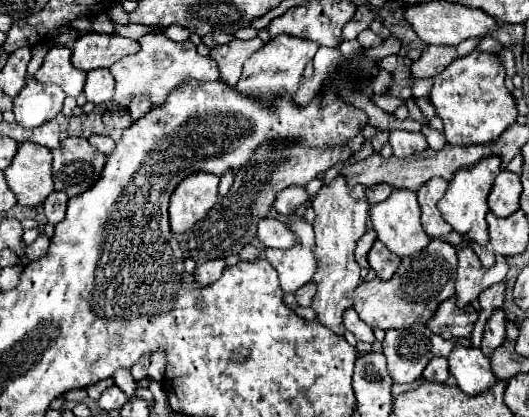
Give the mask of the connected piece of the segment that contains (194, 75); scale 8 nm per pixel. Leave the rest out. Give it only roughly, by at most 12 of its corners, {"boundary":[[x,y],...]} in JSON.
{"boundary":[[163,33],[111,65],[115,103],[149,93],[161,105],[185,79],[215,81],[219,69],[191,41]]}

